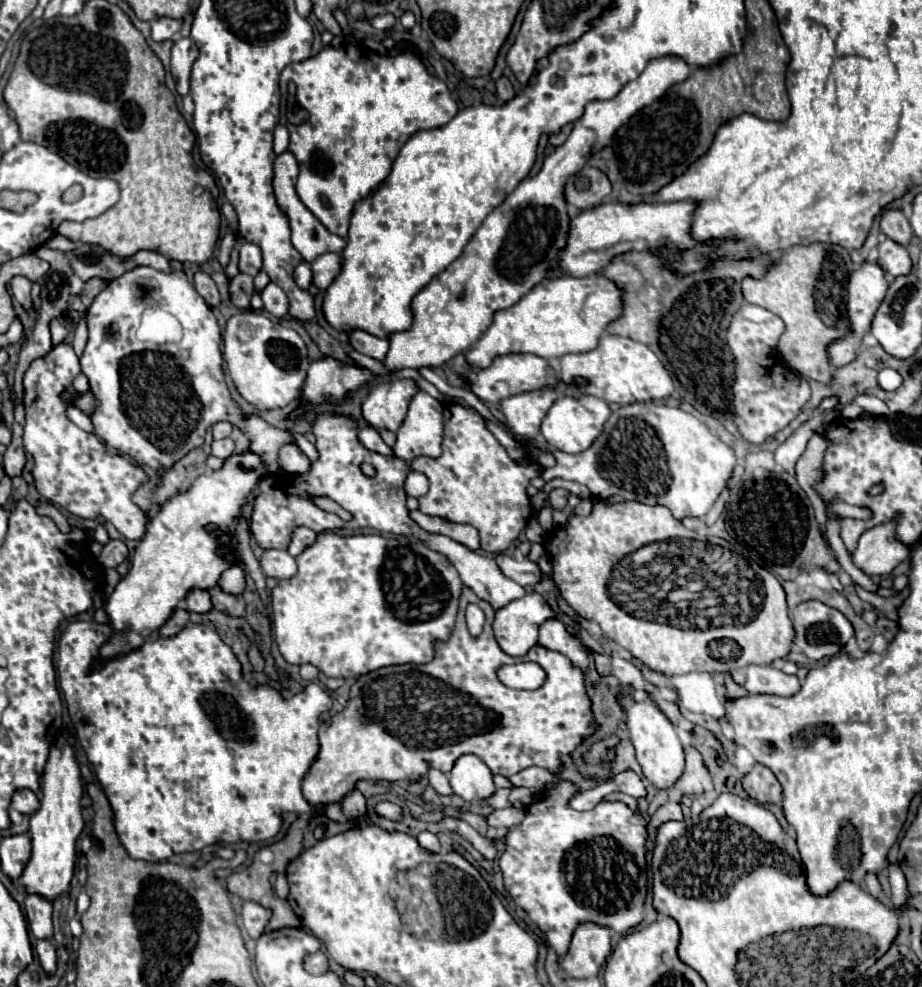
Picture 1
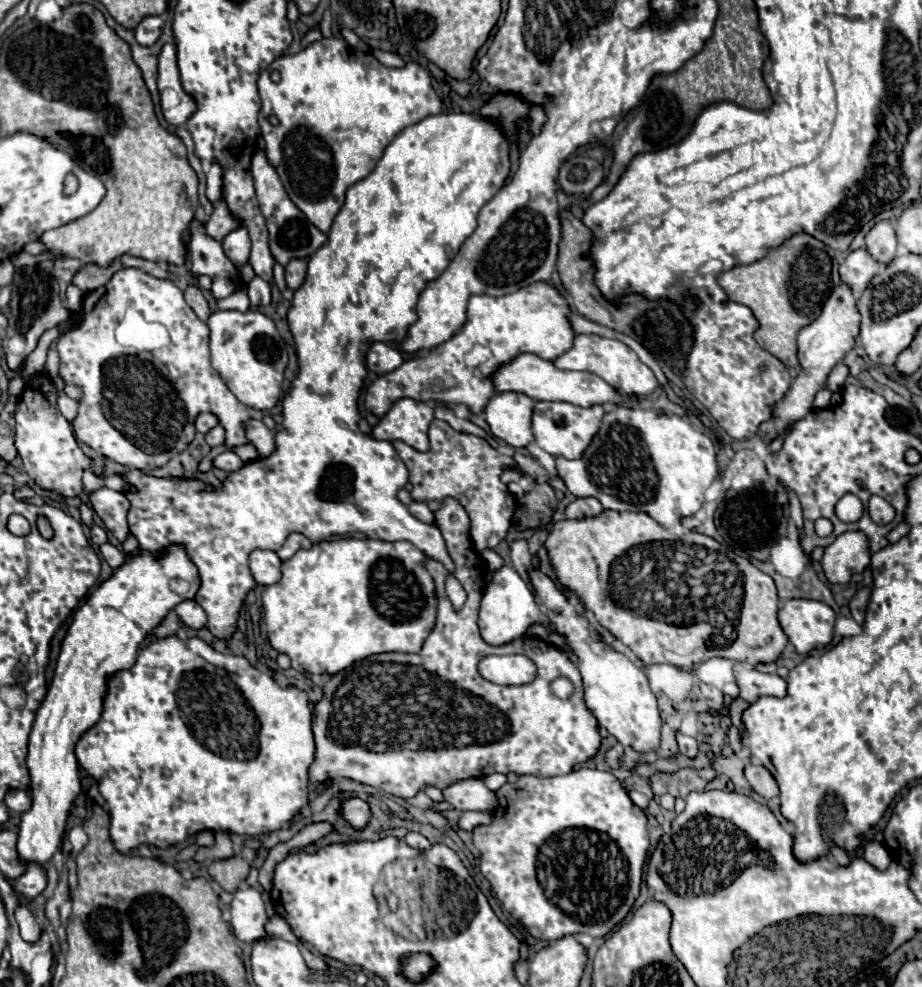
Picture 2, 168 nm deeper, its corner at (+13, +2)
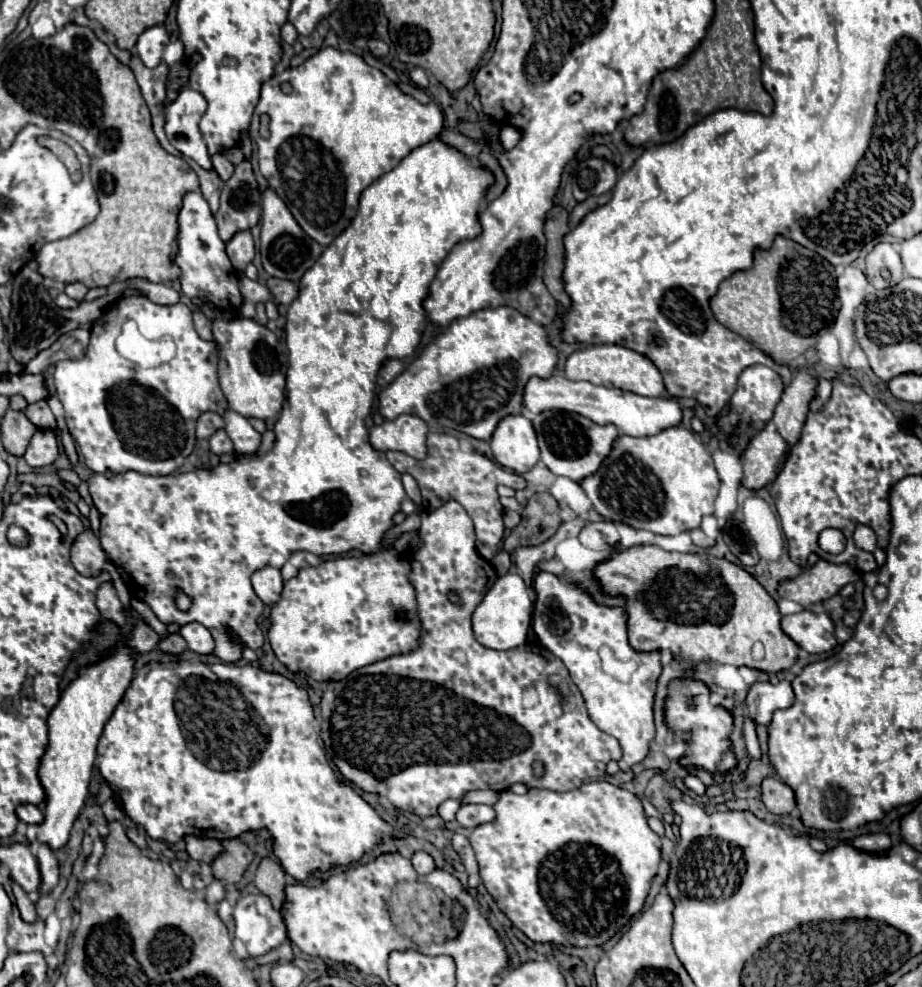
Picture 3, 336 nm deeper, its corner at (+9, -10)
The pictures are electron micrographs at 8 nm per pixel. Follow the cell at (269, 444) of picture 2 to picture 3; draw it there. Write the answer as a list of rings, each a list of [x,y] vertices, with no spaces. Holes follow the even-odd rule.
[[[226,410],[224,412],[224,422],[226,422],[226,434],[230,436],[234,450],[238,454],[254,454],[260,446],[260,434],[248,424],[248,420],[244,416],[240,416],[234,410]]]

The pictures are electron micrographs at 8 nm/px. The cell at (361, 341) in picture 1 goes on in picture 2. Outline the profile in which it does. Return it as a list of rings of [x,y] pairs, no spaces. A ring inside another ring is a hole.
[[[374,342],[370,344],[370,350],[366,354],[366,368],[376,372],[376,374],[388,374],[396,370],[404,362],[402,354],[384,342]]]

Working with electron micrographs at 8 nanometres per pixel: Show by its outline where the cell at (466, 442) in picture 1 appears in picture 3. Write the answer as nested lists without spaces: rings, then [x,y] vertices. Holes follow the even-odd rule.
[[[428,434],[426,446],[428,446],[428,454],[426,454],[424,460],[414,460],[414,458],[402,454],[402,452],[388,452],[386,458],[390,460],[390,464],[398,472],[402,472],[402,474],[408,472],[416,478],[416,482],[420,486],[420,492],[422,492],[422,508],[426,512],[432,512],[432,510],[440,508],[450,498],[460,502],[464,506],[464,510],[470,514],[470,518],[474,520],[478,552],[486,560],[492,560],[492,556],[498,552],[498,544],[504,538],[502,504],[498,500],[496,486],[506,484],[514,490],[522,490],[522,488],[526,488],[524,478],[510,472],[510,470],[504,470],[502,466],[488,460],[480,452],[472,452],[472,454],[462,452],[460,446],[458,446],[458,440],[454,436]]]

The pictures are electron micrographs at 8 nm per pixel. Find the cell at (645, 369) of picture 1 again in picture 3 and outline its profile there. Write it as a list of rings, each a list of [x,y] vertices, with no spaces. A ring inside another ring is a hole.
[[[598,344],[598,346],[586,346],[570,354],[566,360],[566,378],[570,380],[586,380],[598,386],[608,386],[608,388],[620,388],[628,390],[640,396],[662,396],[664,394],[664,382],[662,382],[662,372],[648,360],[648,356],[618,346],[618,344]]]

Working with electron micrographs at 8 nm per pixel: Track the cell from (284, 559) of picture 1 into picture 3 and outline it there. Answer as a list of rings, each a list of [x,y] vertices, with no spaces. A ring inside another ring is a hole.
[[[260,568],[252,574],[252,586],[264,604],[276,604],[282,592],[282,576],[276,568]]]

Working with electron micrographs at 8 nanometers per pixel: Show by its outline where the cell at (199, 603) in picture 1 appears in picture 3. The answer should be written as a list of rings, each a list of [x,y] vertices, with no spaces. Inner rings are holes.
[[[192,622],[192,624],[186,624],[180,628],[180,634],[182,638],[186,640],[188,648],[196,654],[212,654],[214,650],[214,640],[210,636],[210,632],[198,624],[198,622]]]

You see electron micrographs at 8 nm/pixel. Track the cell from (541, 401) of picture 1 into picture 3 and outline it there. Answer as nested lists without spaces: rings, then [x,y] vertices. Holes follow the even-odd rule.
[[[522,414],[502,418],[492,434],[490,446],[494,460],[502,468],[512,470],[516,474],[532,470],[540,460],[532,422]]]

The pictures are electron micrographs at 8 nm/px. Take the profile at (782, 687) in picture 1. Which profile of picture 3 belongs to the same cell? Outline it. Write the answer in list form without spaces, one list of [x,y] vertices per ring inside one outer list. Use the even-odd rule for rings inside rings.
[[[780,680],[776,686],[770,682],[756,682],[750,686],[746,708],[756,724],[770,724],[774,710],[790,708],[794,702],[794,692],[788,680]]]

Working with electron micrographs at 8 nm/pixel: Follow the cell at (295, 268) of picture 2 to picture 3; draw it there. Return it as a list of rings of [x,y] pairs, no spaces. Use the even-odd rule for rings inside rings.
[[[268,278],[266,282],[270,294],[274,294],[274,300],[278,304],[288,306],[296,296],[298,296],[298,286],[290,280],[278,280],[278,278]]]

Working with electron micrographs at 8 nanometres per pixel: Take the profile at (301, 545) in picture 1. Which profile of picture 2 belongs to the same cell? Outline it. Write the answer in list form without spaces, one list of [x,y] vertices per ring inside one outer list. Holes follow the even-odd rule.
[[[294,532],[294,534],[290,534],[290,536],[286,538],[284,546],[282,546],[276,554],[280,556],[280,560],[288,560],[288,558],[290,558],[290,556],[294,556],[300,548],[310,548],[310,546],[312,546],[312,542],[310,542],[304,534]]]

